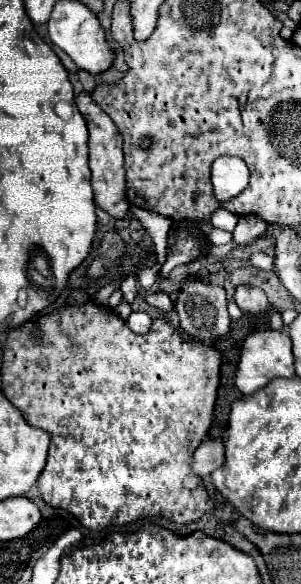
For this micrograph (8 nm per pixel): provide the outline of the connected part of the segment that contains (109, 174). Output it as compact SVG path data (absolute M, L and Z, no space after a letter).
M80 92L76 96L76 106L84 120L88 122L88 160L90 160L90 170L92 170L92 188L94 188L94 200L96 204L106 210L114 218L124 218L128 216L130 204L126 202L126 174L124 174L124 158L122 158L122 138L108 114L102 112L102 108L92 100L88 92Z

